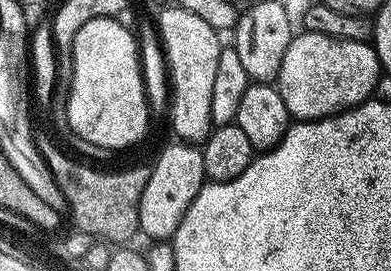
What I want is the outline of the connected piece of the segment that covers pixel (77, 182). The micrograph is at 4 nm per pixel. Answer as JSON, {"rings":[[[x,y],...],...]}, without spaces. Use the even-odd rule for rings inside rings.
{"rings":[[[38,118],[32,121],[31,140],[52,172],[56,184],[61,188],[61,192],[67,200],[68,209],[70,213],[73,212],[74,227],[78,231],[93,234],[98,239],[111,244],[127,244],[136,237],[131,232],[131,228],[139,232],[139,219],[135,217],[135,213],[137,213],[135,200],[141,202],[139,188],[145,190],[152,178],[150,165],[137,166],[121,172],[105,172],[77,162],[63,148],[55,152],[59,144],[51,148],[56,137],[53,132],[50,132],[48,126]],[[51,152],[55,152],[55,156],[51,156]]]}

